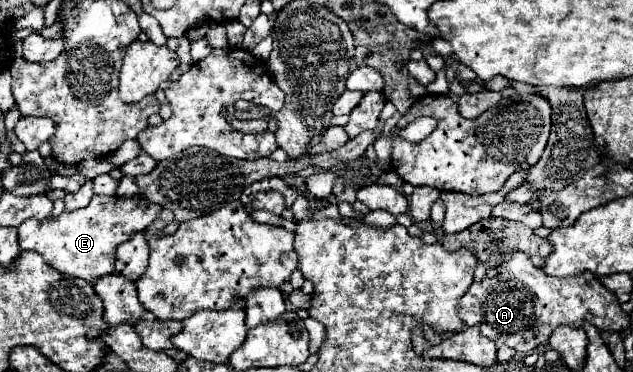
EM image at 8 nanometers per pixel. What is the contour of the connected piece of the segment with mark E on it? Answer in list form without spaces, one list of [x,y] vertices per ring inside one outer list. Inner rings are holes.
[[[94,196],[84,208],[62,212],[46,220],[24,220],[18,226],[18,242],[22,250],[38,252],[56,270],[94,282],[96,278],[114,272],[116,246],[126,242],[130,234],[144,230],[160,212],[160,206],[146,198],[118,198],[118,196]]]

